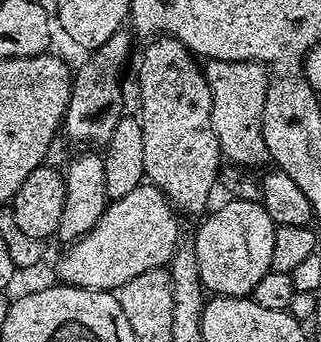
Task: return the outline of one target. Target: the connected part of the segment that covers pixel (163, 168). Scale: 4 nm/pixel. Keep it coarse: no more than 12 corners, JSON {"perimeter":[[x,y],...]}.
{"perimeter":[[173,35],[138,67],[146,179],[183,216],[220,166],[206,72]]}

